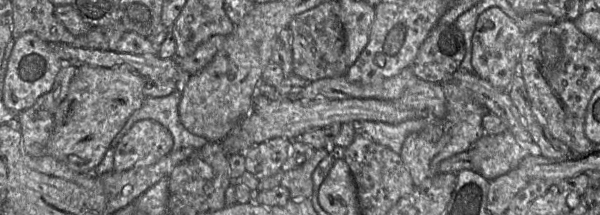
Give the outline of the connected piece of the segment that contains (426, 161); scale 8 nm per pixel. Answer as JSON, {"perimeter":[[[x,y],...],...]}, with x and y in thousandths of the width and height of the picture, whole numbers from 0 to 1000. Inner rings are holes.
{"perimeter":[[[743,581],[740,623],[728,660],[712,651],[702,619],[685,619],[678,633],[672,665],[667,726],[675,772],[680,781],[692,865],[702,860],[718,814],[717,758],[720,740],[738,698],[748,651],[750,642],[743,609]]]}

